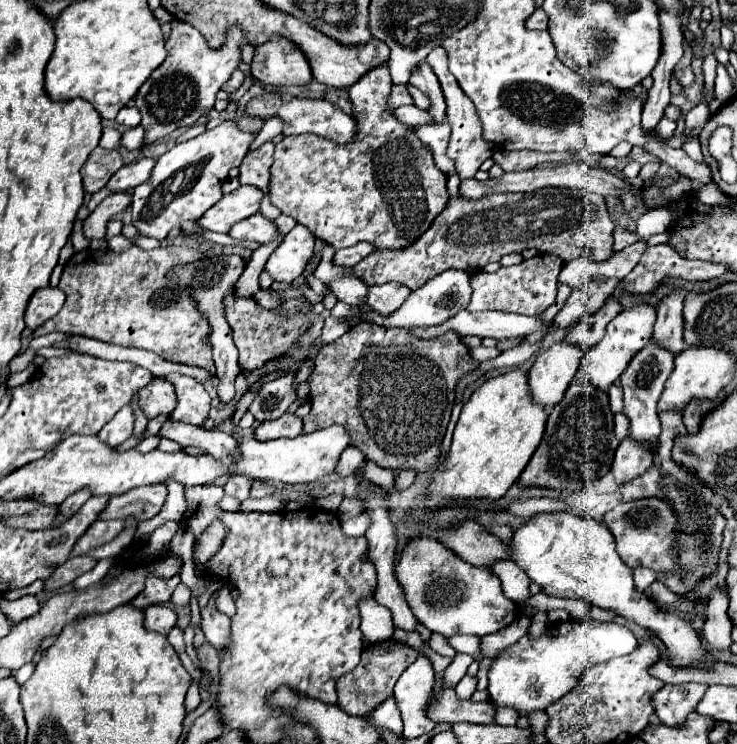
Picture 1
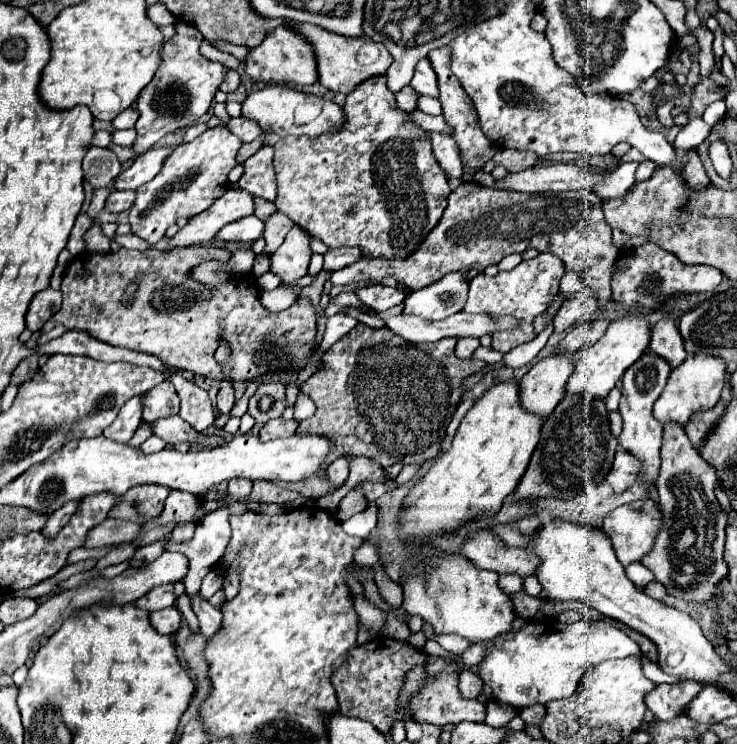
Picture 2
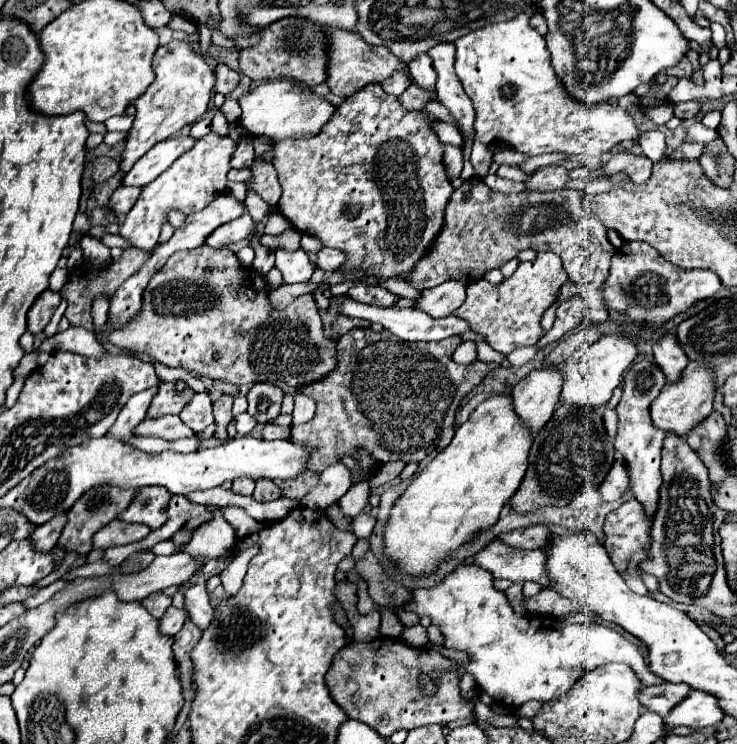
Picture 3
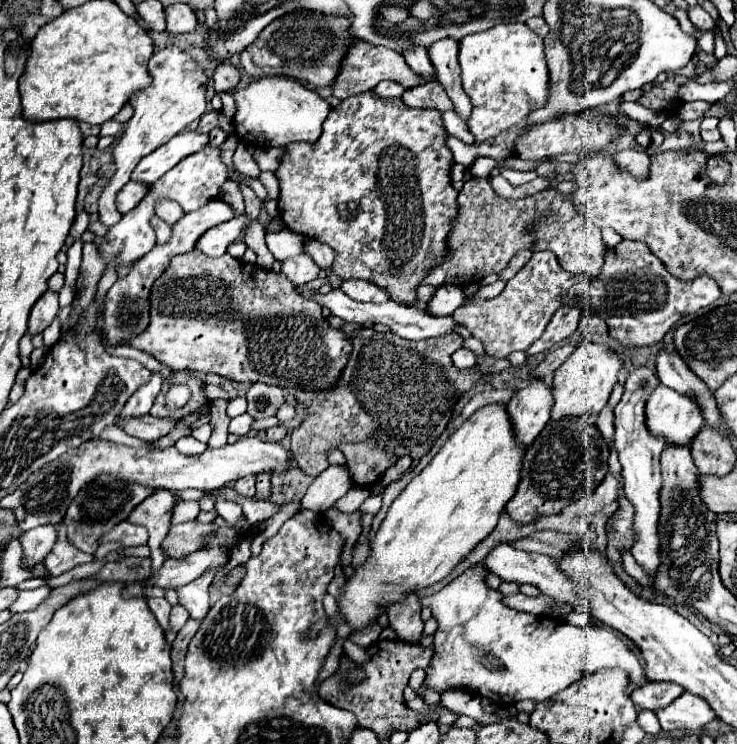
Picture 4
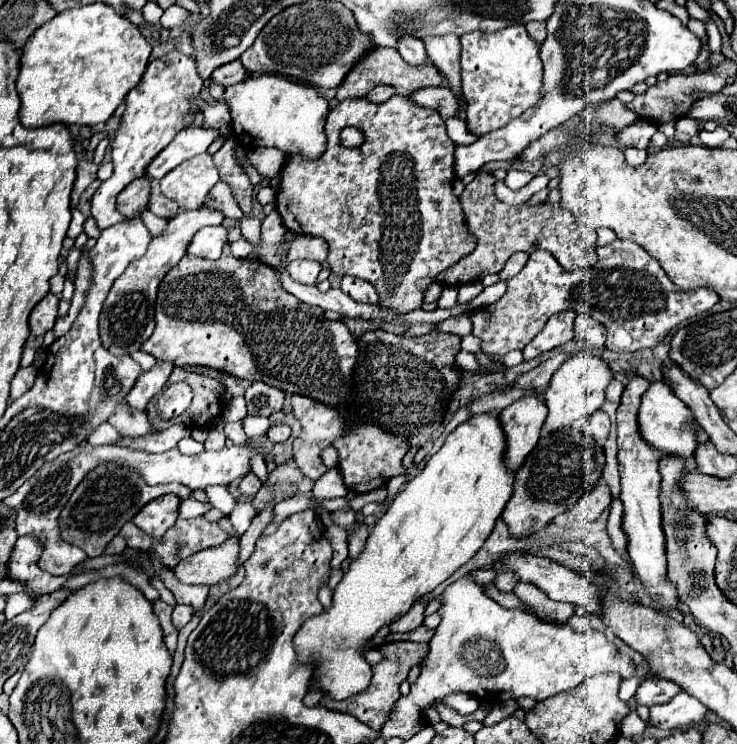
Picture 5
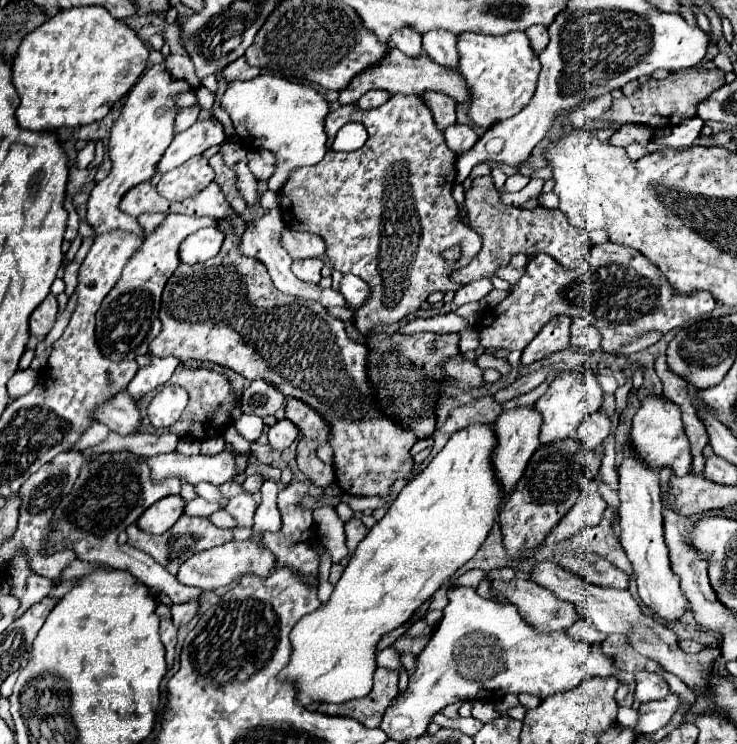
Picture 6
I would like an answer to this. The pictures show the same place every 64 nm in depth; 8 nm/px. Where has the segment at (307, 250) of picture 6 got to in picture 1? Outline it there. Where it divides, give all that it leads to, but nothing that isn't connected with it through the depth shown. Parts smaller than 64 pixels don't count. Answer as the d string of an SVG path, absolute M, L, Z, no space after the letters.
M358 242L356 246L336 250L332 262L334 262L336 266L346 266L346 268L348 268L348 266L358 264L358 262L360 262L364 256L368 256L372 250L374 250L374 248L372 248L370 244L366 244L366 242Z

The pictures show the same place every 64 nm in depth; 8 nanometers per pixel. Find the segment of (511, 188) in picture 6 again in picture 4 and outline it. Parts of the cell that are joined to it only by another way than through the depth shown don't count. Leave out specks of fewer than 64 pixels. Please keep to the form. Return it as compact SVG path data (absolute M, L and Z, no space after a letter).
M502 170L502 176L510 182L510 184L514 184L514 186L520 186L520 184L526 184L526 182L530 182L530 180L534 180L538 174L534 172L534 170L530 170L530 172L516 172L516 170Z

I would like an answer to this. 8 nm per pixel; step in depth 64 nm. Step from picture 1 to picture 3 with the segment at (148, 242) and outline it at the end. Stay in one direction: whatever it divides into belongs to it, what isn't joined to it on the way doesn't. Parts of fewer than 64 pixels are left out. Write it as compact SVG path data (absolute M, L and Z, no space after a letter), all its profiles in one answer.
M106 234L101 240L109 248L119 247L121 249L126 249L131 247L128 240L118 234Z

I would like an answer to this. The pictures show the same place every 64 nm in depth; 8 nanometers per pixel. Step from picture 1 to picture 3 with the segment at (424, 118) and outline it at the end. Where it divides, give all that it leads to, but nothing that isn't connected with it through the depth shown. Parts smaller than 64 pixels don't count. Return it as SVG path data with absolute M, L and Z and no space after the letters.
M434 120L434 130L436 130L440 142L444 142L444 144L452 144L452 146L456 146L456 148L464 148L464 144L462 144L462 136L460 136L460 132L458 132L452 124Z

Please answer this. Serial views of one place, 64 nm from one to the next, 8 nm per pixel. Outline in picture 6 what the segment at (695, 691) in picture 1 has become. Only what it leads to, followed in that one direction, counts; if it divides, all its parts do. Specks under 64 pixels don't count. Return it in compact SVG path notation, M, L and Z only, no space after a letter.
M640 670L634 674L634 698L640 702L652 702L652 700L662 700L666 698L668 692L668 684L658 676L658 674L650 674L646 670Z

